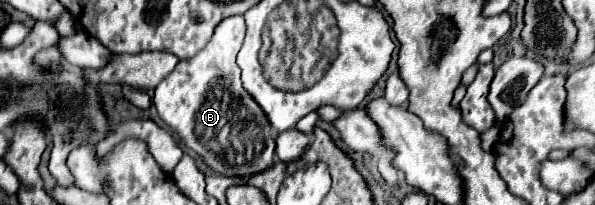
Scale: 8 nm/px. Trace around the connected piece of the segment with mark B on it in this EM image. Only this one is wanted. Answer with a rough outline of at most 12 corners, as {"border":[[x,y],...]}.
{"border":[[243,17],[155,87],[155,109],[207,167],[251,177],[275,139],[241,85]]}

